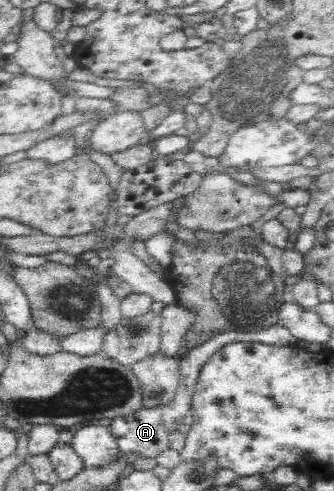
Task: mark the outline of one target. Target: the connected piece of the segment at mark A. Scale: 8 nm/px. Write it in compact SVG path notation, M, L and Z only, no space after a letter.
M280 322L274 326L267 327L258 332L234 332L226 331L215 335L214 338L209 338L193 350L191 350L180 362L180 380L175 391L173 399L167 405L157 406L154 409L141 408L134 412L129 412L124 416L115 416L111 420L109 426L111 434L117 441L120 452L136 453L142 458L157 458L163 451L169 449L168 436L181 432L185 435L191 430L191 425L194 421L194 415L191 413L191 403L195 387L199 377L199 371L205 368L207 359L215 353L219 348L225 347L227 343L233 342L257 341L265 345L278 345L285 347L296 342L296 337Z

